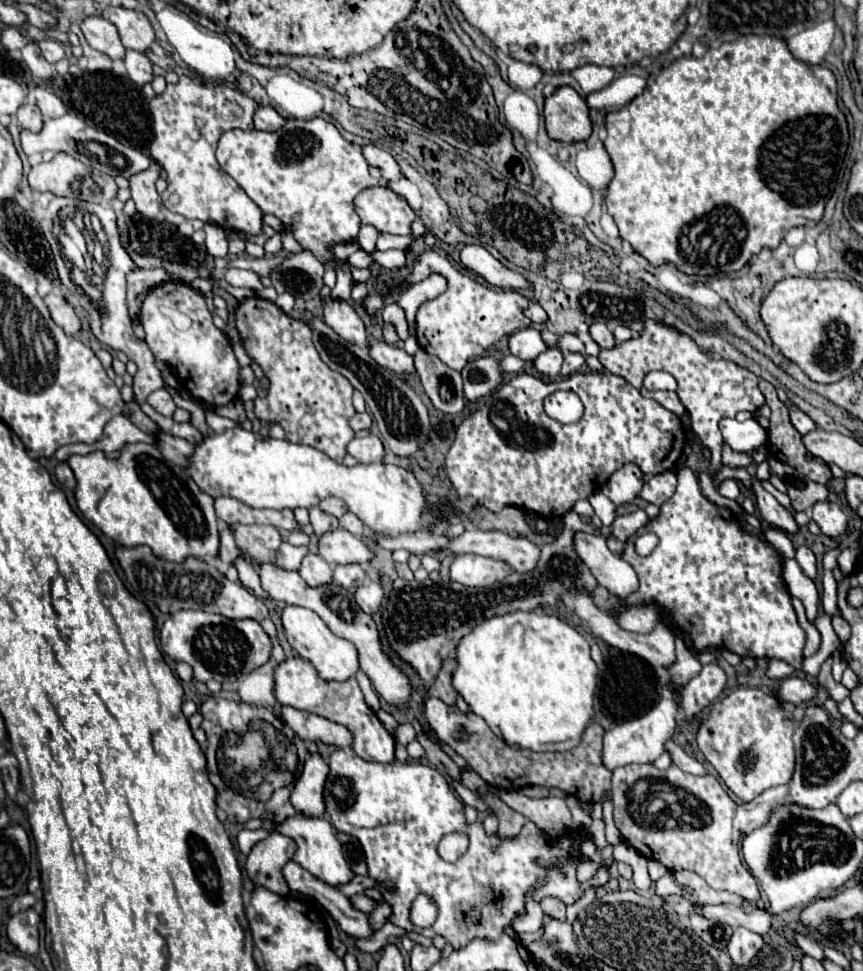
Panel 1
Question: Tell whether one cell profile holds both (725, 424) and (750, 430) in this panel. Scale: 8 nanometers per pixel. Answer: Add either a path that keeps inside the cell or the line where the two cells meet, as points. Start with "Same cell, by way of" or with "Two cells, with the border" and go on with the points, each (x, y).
Same cell, by way of (738, 428)

